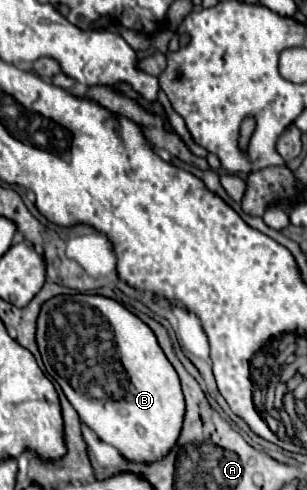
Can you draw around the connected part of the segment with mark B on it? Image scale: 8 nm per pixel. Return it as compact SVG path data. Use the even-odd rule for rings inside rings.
M98 294L56 296L40 310L36 342L46 372L56 378L80 420L94 430L102 442L112 444L126 460L138 464L152 464L170 454L182 432L186 412L184 394L176 370L156 344L156 336L152 336L152 330L138 316L116 300Z

